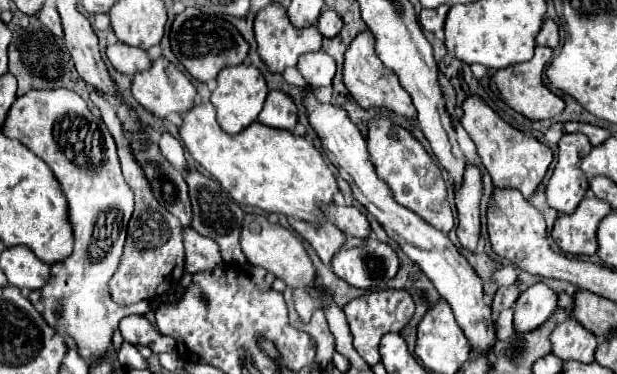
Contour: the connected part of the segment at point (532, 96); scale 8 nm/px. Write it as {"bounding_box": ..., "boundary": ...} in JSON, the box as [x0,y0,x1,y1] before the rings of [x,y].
{"bounding_box":[491,46,565,120],"boundary":[[[535,46],[535,56],[527,62],[519,62],[519,64],[513,64],[505,70],[497,70],[493,76],[491,76],[491,86],[493,86],[493,92],[505,102],[509,104],[513,110],[517,110],[519,114],[531,118],[531,120],[545,120],[545,118],[553,118],[557,114],[563,112],[565,108],[565,100],[561,96],[557,96],[555,92],[551,92],[547,86],[543,86],[543,68],[547,64],[547,60],[553,56],[553,50],[551,48],[545,48],[545,46]]]}

